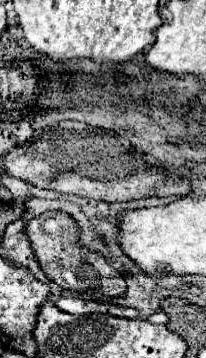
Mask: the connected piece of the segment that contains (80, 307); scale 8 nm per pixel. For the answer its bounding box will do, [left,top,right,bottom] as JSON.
[54,298,138,318]

